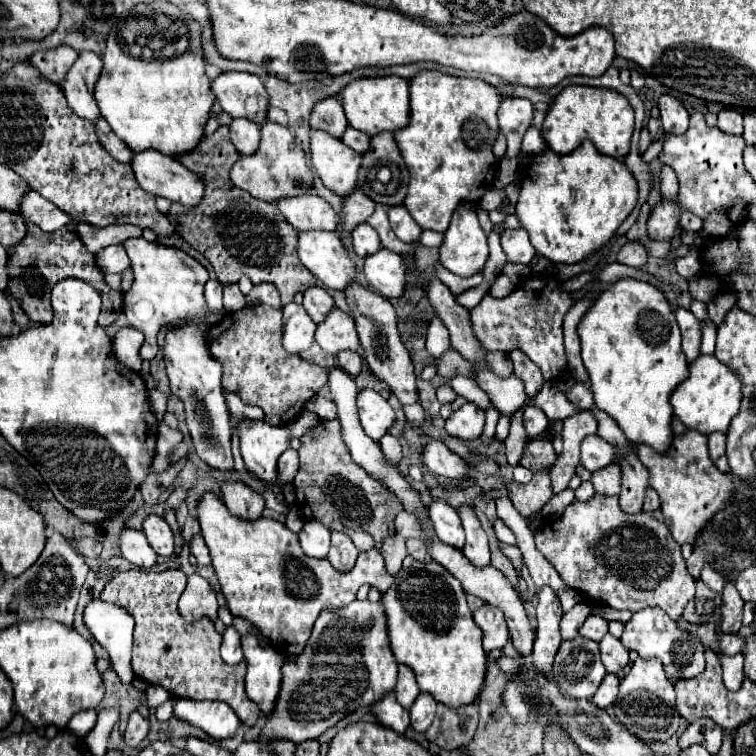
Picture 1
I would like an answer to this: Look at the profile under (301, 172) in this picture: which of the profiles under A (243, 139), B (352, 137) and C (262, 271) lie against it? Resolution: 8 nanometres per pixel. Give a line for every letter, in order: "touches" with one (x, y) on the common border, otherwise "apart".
A: touches (257, 146)
B: apart
C: touches (244, 189)

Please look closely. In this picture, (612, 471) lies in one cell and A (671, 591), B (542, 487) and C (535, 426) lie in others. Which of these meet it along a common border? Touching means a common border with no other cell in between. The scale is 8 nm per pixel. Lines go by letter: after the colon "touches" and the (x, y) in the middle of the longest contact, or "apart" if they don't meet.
A: touches (606, 495)
B: apart
C: apart

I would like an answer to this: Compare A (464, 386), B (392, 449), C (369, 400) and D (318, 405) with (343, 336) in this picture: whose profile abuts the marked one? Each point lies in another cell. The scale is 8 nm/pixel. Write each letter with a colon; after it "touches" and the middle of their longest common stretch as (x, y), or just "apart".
A: apart
B: apart
C: apart
D: apart

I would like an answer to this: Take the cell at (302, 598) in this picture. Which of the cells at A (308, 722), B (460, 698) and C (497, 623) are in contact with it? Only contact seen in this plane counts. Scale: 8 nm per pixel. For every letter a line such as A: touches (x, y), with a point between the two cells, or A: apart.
A: touches (315, 622)
B: touches (390, 584)
C: apart

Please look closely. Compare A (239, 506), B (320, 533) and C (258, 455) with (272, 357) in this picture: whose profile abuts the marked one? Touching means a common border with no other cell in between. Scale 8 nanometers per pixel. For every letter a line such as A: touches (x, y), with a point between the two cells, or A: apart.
A: apart
B: apart
C: touches (272, 423)

